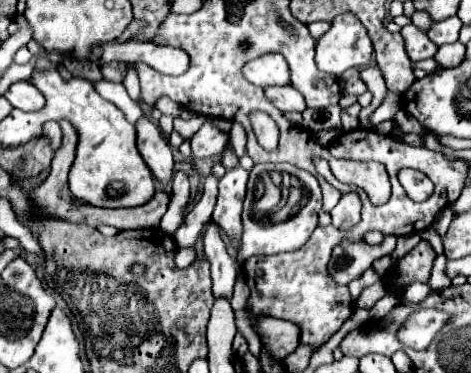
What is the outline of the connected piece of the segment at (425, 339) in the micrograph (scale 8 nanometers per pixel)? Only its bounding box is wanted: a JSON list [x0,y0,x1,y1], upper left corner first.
[397,309,451,351]

